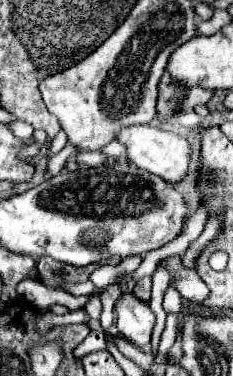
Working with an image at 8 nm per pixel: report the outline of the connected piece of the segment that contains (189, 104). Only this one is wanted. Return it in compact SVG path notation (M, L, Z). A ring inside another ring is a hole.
M192 87L182 103L182 109L188 111L188 109L194 109L196 105L202 105L202 103L208 103L212 97L214 97L216 91L206 91L204 87Z

